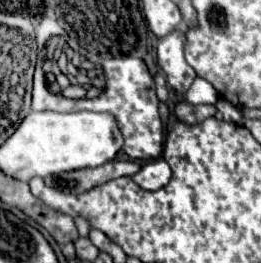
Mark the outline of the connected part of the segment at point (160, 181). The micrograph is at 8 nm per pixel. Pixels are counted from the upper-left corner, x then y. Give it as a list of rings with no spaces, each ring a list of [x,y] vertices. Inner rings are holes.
[[[163,157],[145,163],[141,167],[141,171],[133,175],[133,181],[141,189],[147,189],[147,191],[157,191],[157,189],[165,187],[169,183],[169,179],[171,179],[171,167]]]

